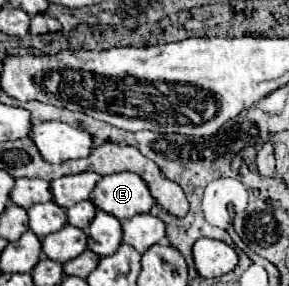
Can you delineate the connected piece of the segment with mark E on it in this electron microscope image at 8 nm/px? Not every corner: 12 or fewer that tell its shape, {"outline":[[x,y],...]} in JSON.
{"outline":[[134,172],[102,176],[90,200],[118,220],[154,204]]}

